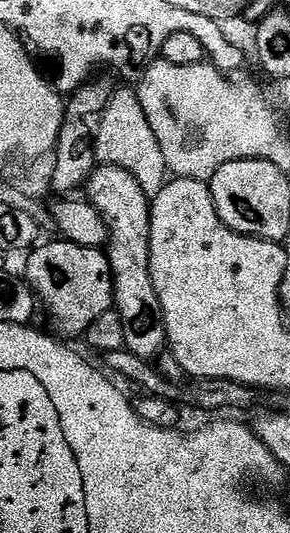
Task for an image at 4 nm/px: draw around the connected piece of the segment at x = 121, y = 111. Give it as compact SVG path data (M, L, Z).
M118 89L109 99L100 122L95 126L95 153L98 163L106 166L118 166L135 176L150 196L157 194L165 186L167 171L163 160L163 148L159 148L159 140L155 140L155 132L151 132L151 124L147 124L147 116L143 112L143 104L139 104L136 89Z

